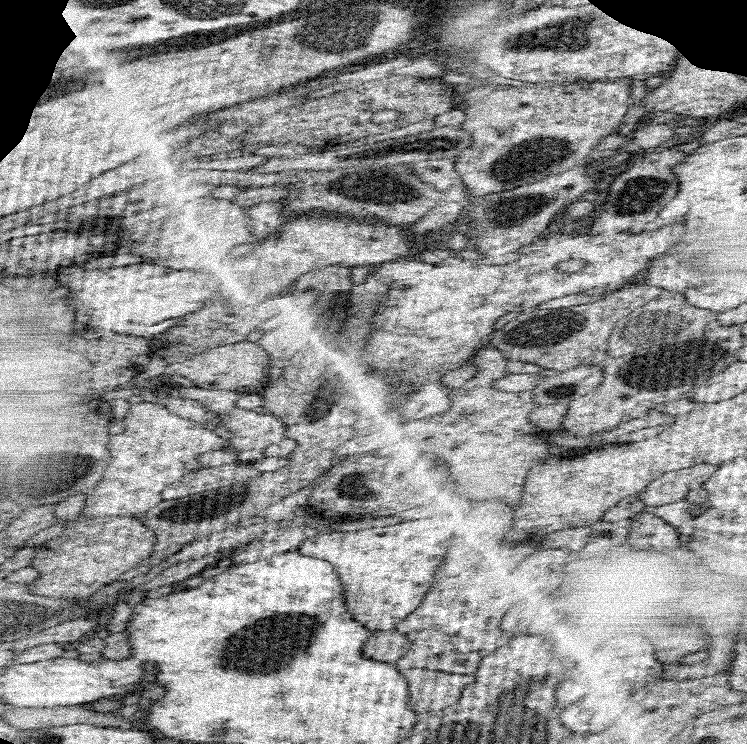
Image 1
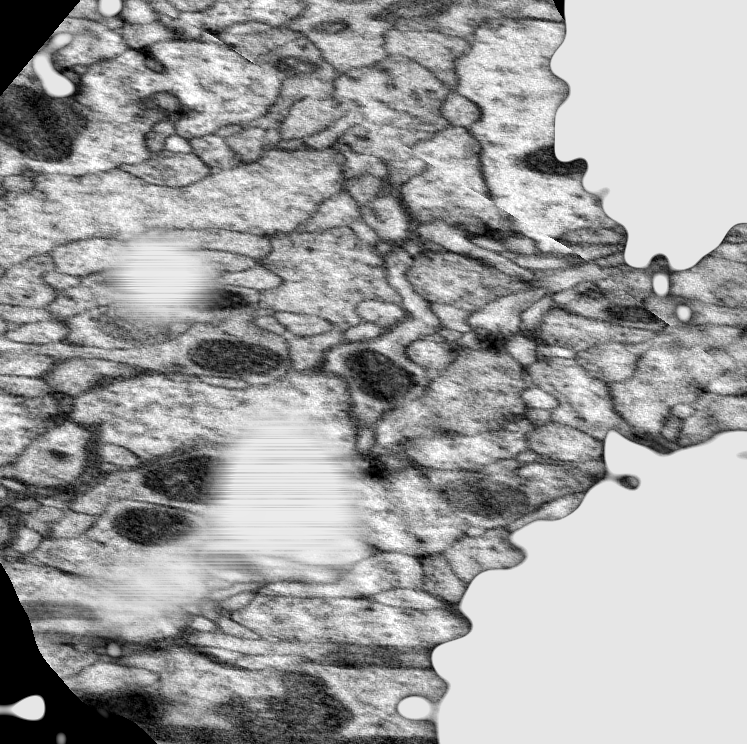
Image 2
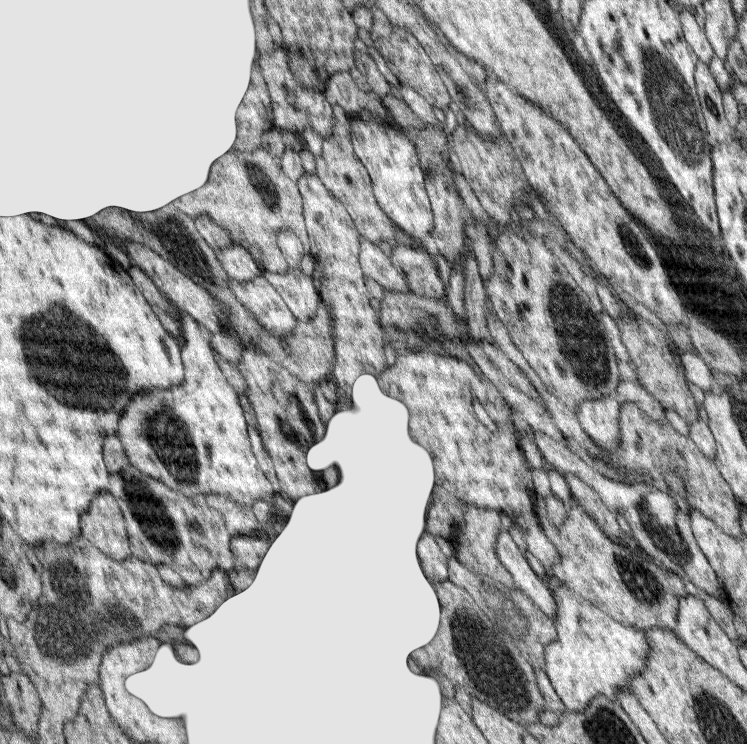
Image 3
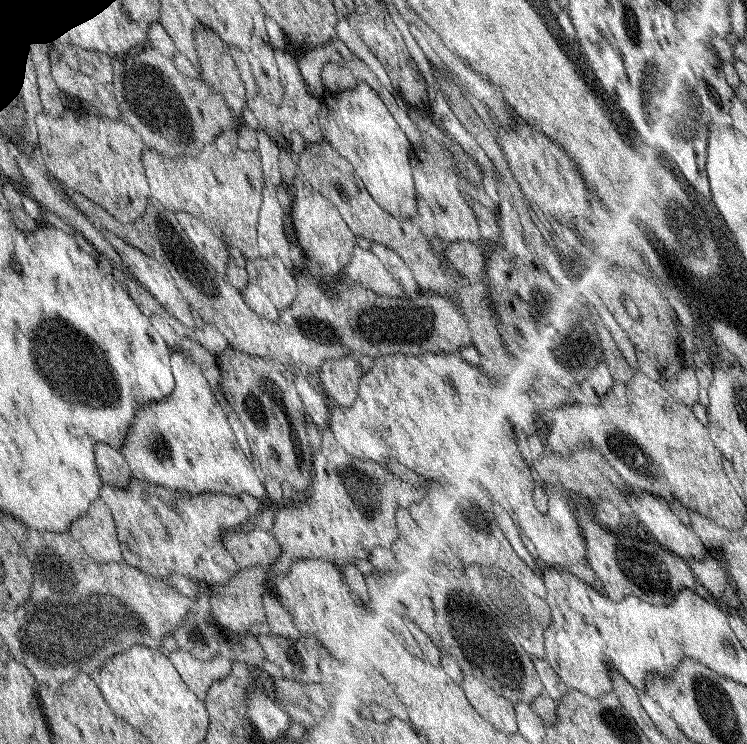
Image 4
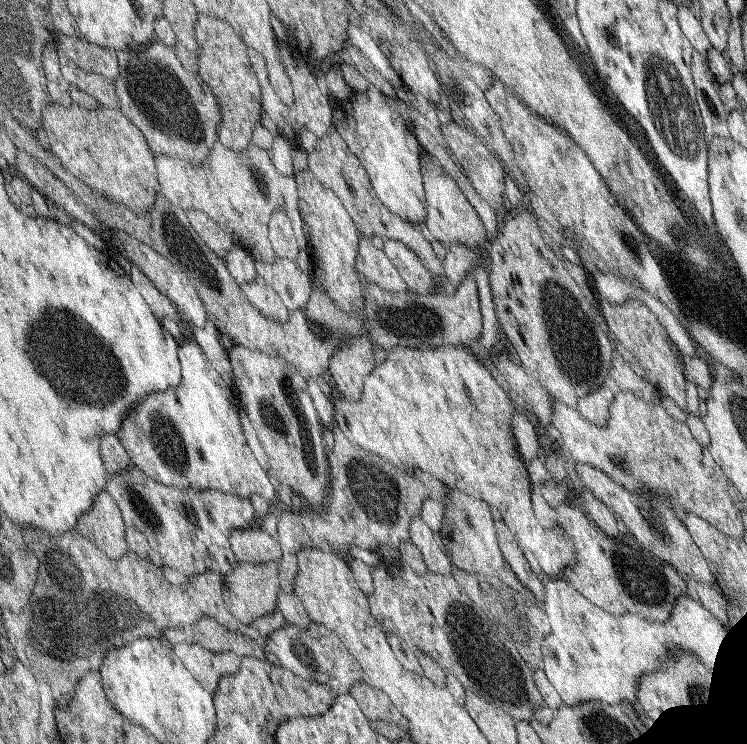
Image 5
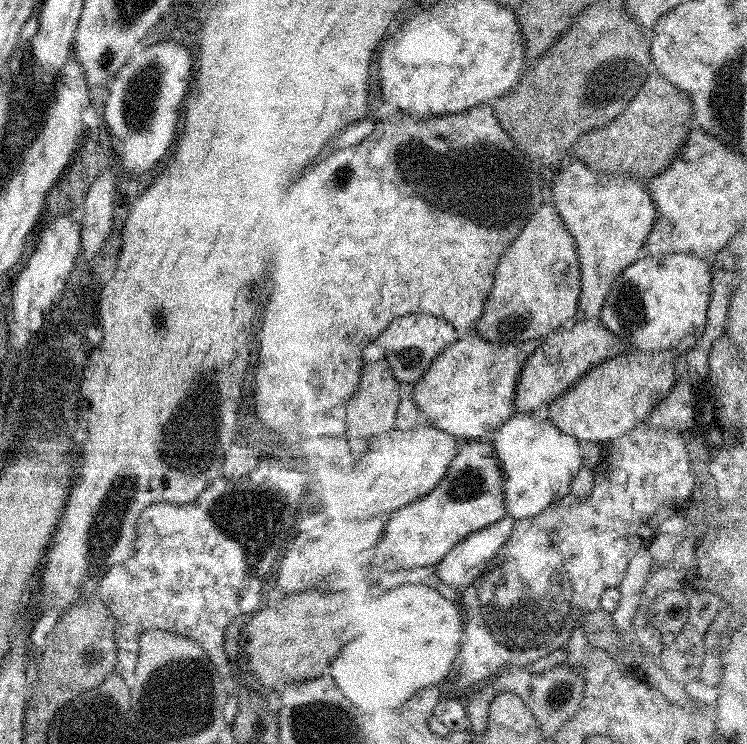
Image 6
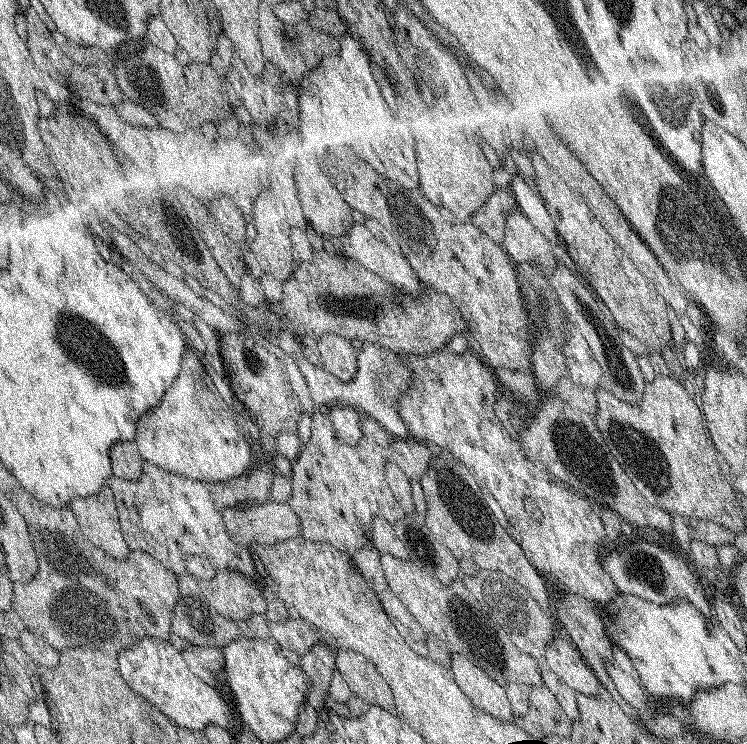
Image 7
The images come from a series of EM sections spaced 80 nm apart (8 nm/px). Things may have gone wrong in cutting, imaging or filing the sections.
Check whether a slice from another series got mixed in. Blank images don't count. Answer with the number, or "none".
6

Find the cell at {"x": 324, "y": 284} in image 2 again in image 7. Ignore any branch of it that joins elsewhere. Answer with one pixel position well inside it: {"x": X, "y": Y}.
{"x": 339, "y": 490}

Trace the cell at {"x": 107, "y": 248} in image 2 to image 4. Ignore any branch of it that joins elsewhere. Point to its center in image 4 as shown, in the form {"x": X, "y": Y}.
{"x": 497, "y": 712}

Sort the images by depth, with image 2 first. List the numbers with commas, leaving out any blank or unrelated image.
2, 7, 1, 4, 5, 3

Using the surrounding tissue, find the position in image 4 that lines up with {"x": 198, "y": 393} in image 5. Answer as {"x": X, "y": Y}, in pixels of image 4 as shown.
{"x": 194, "y": 401}

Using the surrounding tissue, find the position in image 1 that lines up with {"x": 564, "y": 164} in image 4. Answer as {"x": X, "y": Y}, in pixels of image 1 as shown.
{"x": 223, "y": 108}

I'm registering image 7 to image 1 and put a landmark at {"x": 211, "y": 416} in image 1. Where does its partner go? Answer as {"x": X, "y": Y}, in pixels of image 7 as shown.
{"x": 276, "y": 214}

